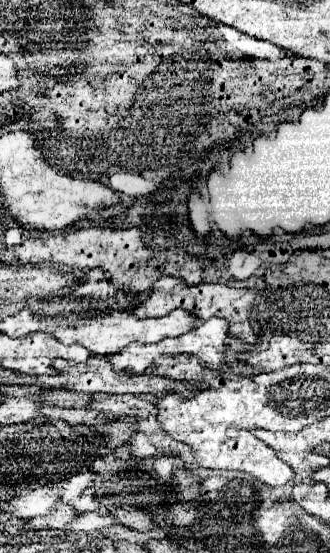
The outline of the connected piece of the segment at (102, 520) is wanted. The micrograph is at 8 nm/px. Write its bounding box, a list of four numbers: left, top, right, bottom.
[66,511,120,534]

